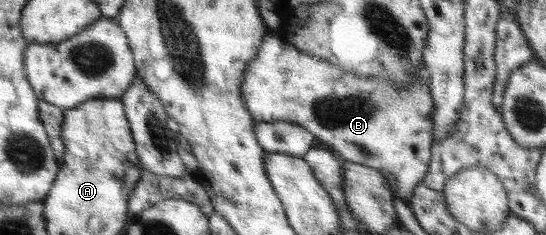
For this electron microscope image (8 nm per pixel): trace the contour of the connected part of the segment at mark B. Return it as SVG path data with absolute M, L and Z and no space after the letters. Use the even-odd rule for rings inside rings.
M266 31L261 51L244 71L242 100L246 102L254 121L292 122L305 127L345 161L378 170L388 180L394 195L408 201L414 188L426 175L432 155L434 100L430 96L429 71L422 67L414 78L410 78L406 88L400 87L402 84L394 84L392 80L358 76L343 70L326 60L300 52L285 38L272 36Z

